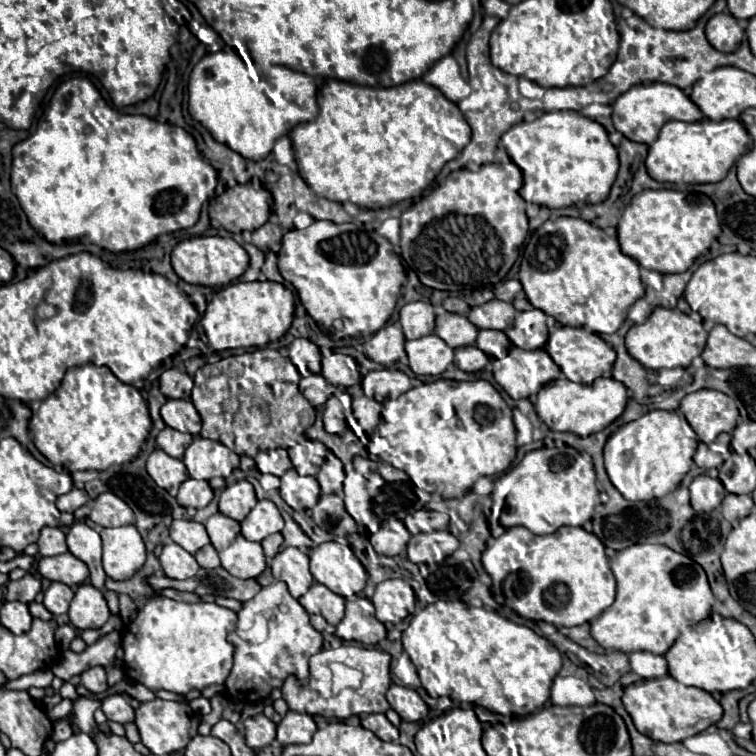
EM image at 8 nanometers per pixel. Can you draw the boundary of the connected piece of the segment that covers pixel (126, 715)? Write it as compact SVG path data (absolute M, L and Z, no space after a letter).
M121 694L105 698L101 710L105 712L107 720L113 720L113 722L119 722L119 724L129 724L129 722L135 720L135 710L127 702L127 698L121 696Z

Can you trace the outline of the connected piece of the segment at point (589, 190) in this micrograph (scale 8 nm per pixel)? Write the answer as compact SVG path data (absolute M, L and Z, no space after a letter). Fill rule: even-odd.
M573 110L545 112L533 122L519 122L501 136L497 146L499 150L506 150L511 160L523 170L523 188L519 194L527 200L526 214L531 233L549 219L550 208L567 208L577 202L599 204L607 200L619 172L617 150L609 142L605 128Z

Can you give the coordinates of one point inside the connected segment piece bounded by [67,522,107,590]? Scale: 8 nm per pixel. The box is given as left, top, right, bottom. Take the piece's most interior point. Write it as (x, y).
(84, 542)

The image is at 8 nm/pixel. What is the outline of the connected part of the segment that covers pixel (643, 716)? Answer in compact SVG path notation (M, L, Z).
M665 676L659 680L641 680L625 688L623 694L625 710L631 714L633 724L645 736L651 736L659 742L681 742L689 736L695 736L707 730L711 724L719 722L723 716L721 704L705 690L695 686L679 684L675 678Z

